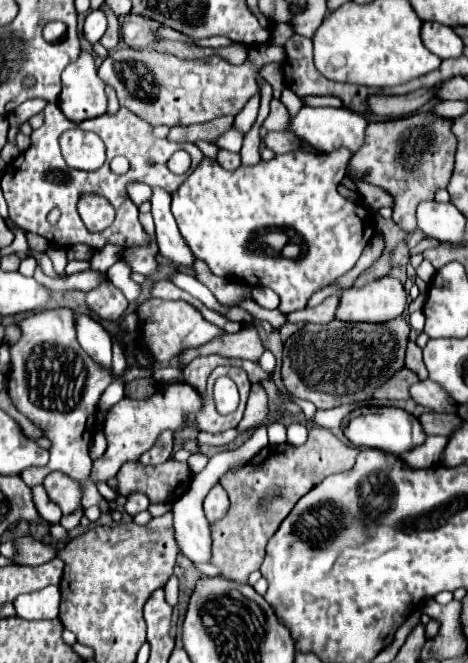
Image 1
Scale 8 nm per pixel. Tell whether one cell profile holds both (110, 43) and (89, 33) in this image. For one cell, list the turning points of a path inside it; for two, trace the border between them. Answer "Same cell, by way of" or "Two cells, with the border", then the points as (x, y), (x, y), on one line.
Two cells, with the border (100, 8), (102, 11), (104, 11), (108, 20), (108, 28), (106, 29), (106, 33), (104, 33), (104, 36), (100, 39), (100, 42)

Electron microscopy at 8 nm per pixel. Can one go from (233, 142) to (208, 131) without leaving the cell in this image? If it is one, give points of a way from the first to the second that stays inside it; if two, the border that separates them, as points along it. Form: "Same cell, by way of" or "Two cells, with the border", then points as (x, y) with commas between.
Two cells, with the border (215, 143), (228, 129), (233, 128)

